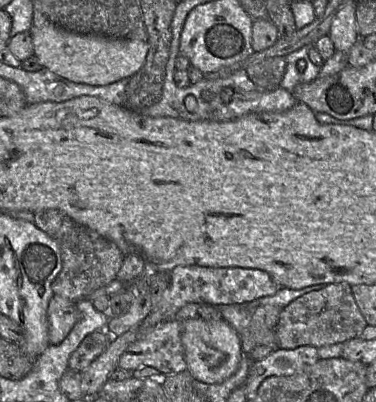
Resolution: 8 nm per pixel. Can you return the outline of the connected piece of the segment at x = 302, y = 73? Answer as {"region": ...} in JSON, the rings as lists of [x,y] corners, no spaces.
{"region":[[[305,45],[285,56],[286,69],[280,86],[292,92],[300,83],[308,83],[318,77],[321,66],[309,59],[308,53],[314,45]]]}

